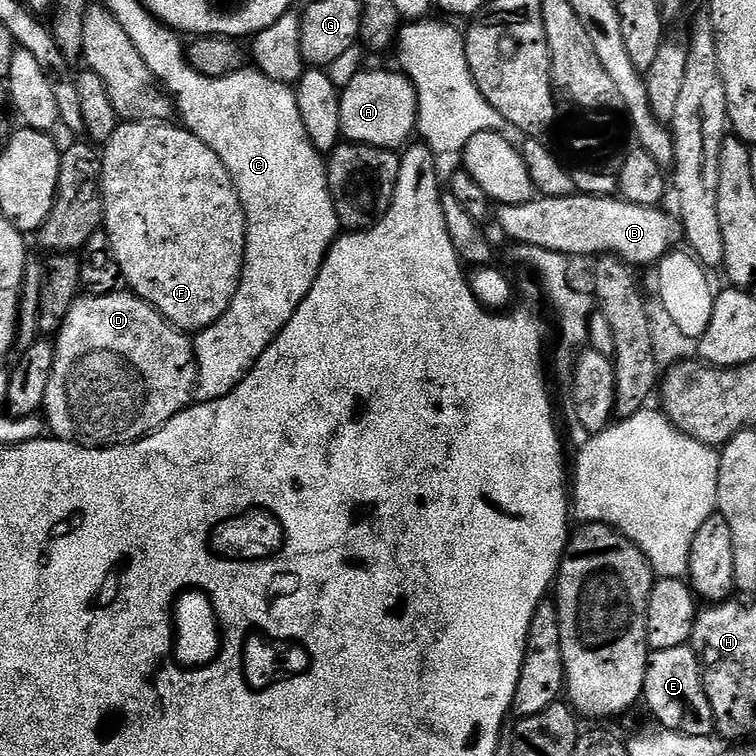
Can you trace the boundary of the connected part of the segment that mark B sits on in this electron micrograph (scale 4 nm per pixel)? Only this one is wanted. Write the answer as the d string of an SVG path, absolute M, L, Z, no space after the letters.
M537 195L521 204L501 204L495 209L494 220L500 223L500 228L509 236L509 241L517 244L554 250L569 258L595 258L607 254L617 256L619 260L625 260L633 266L659 265L681 239L682 229L677 217L667 216L663 207L638 206L615 195L580 195L562 198Z

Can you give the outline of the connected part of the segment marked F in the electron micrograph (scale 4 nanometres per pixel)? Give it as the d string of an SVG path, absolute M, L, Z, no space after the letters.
M122 122L114 130L114 138L110 138L108 143L102 148L102 163L100 165L100 182L104 193L104 223L103 231L108 233L110 246L114 250L114 258L120 267L120 274L123 283L127 285L133 296L141 296L152 308L158 309L175 328L180 329L185 334L195 334L203 328L208 328L230 306L234 294L238 290L240 275L244 269L244 247L246 246L246 218L244 217L244 207L238 198L238 190L218 154L206 146L194 133L189 132L183 126L177 126L172 122Z

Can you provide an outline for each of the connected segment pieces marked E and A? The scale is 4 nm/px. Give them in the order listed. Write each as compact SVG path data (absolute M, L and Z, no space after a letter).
M688 644L674 646L674 650L652 652L646 666L643 703L648 703L652 716L661 729L681 732L684 736L713 735L716 723L706 694L704 675L700 673L700 663L696 652Z
M383 69L357 71L341 93L341 135L349 142L397 151L417 129L417 92L404 73Z

